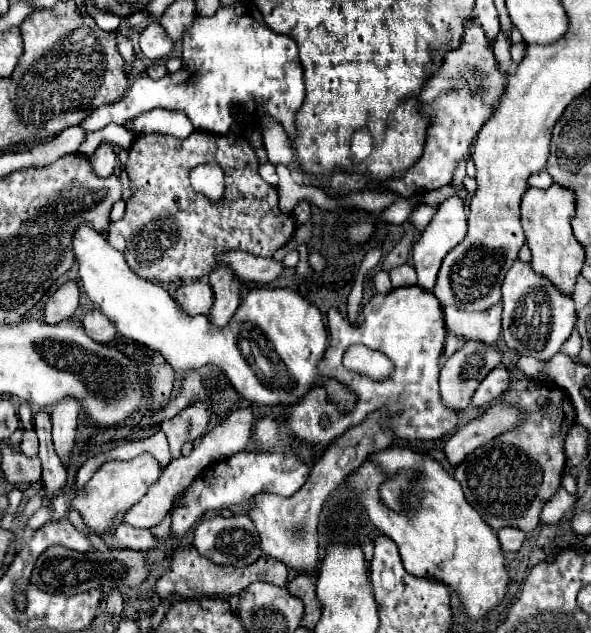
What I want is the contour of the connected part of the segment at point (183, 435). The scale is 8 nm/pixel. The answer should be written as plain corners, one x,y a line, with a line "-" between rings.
198,401
192,407
184,409
184,413
160,423
160,429
168,437
172,459
182,455
184,443
196,441
198,437
204,435
208,421
210,421
210,409
202,401

